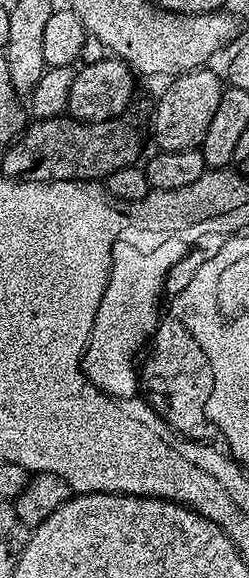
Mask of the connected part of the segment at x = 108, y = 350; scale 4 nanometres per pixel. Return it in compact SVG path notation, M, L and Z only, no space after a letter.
M144 229L139 235L119 234L109 254L111 274L108 277L106 274L101 303L81 358L89 383L103 385L103 389L111 389L111 393L131 393L131 385L135 385L131 356L141 352L152 340L159 323L157 295L163 293L165 271L177 265L185 249L186 243L180 240L180 233Z

